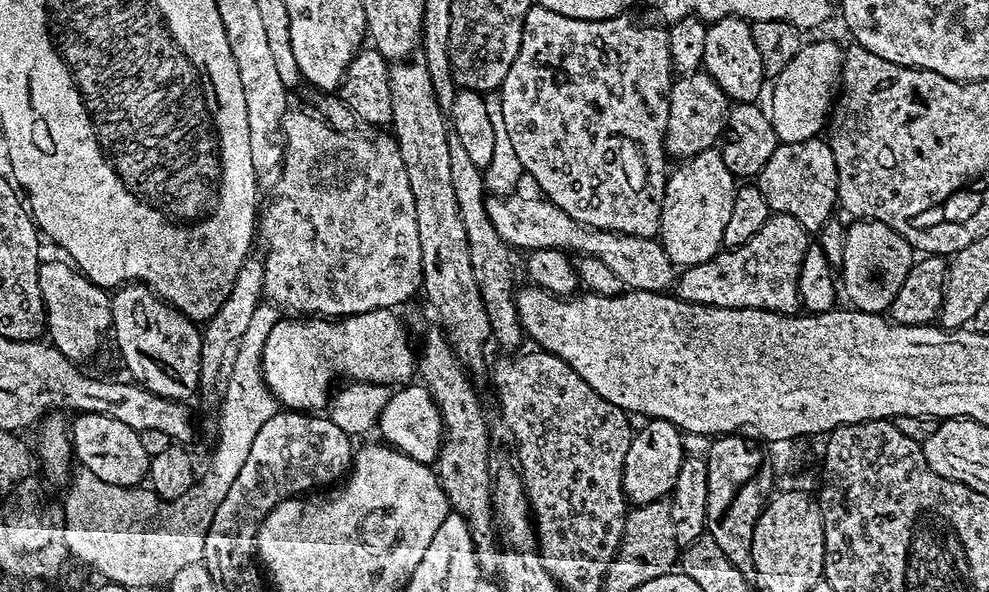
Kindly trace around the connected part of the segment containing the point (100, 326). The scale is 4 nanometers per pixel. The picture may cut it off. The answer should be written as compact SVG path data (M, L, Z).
M63 259L41 261L39 289L42 290L45 325L49 341L72 363L85 363L98 350L102 338L111 329L111 295L98 287Z

